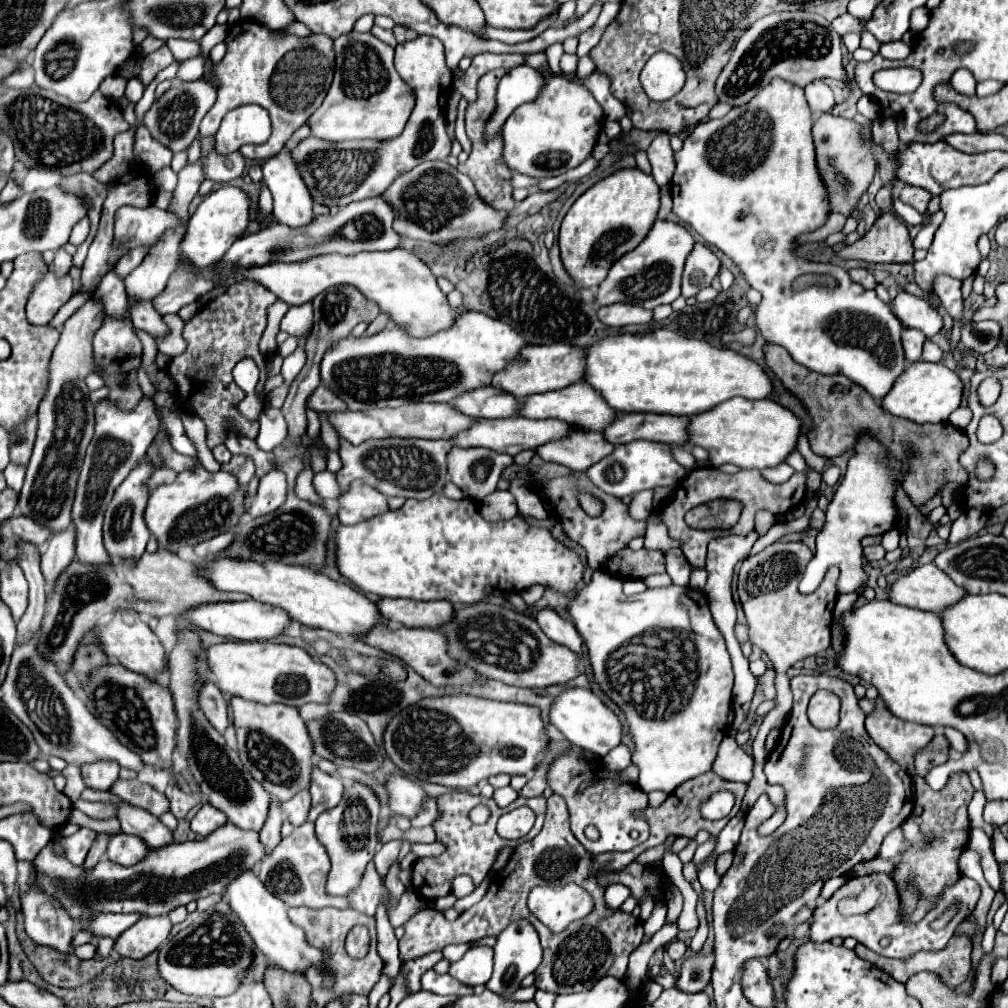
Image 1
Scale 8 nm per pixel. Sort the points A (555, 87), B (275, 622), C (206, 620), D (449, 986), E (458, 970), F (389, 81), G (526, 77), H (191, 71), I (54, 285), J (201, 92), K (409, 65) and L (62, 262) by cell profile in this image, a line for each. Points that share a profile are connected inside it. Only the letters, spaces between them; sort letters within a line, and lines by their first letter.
A
B C
D
E
F
G
H
I
J
K
L

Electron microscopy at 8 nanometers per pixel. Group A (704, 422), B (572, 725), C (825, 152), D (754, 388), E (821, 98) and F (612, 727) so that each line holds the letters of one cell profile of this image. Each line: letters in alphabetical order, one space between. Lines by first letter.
A
B F
C
D
E

